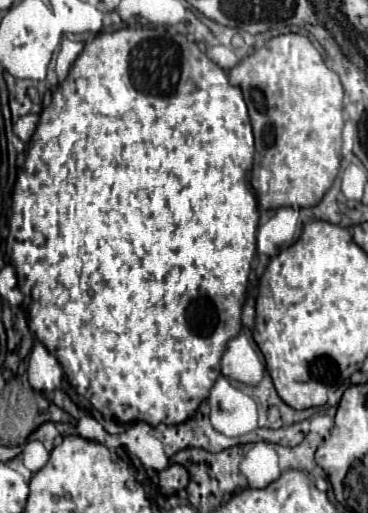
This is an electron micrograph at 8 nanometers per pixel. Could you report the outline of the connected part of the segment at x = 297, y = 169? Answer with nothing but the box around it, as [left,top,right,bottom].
[229,33,343,209]

